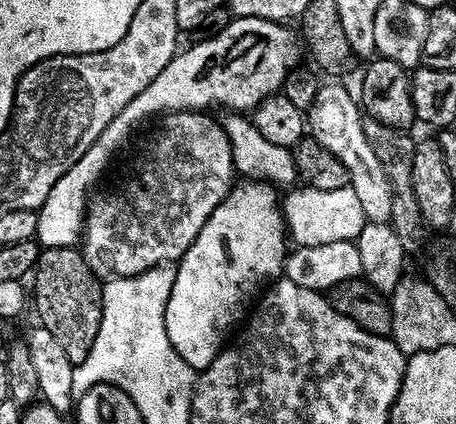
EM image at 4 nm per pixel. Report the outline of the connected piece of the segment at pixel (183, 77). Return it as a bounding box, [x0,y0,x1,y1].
[35,16,301,248]

